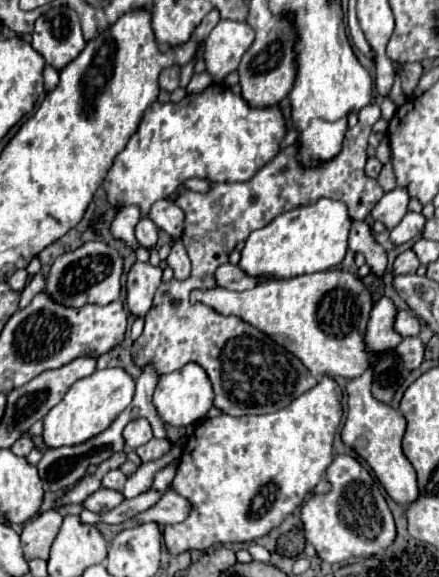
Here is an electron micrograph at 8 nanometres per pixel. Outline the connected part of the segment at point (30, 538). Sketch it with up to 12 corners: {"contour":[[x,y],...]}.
{"contour":[[47,510],[23,526],[25,560],[49,558],[63,524]]}

